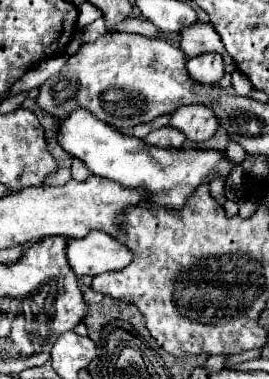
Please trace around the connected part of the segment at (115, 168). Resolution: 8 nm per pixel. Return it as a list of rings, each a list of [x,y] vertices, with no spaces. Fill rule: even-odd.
[[[75,109],[67,121],[59,123],[59,143],[67,153],[81,159],[95,175],[107,177],[127,189],[143,191],[151,203],[163,209],[181,209],[197,187],[207,185],[213,179],[227,181],[237,167],[217,149],[161,149],[147,145],[139,137],[121,135],[85,109]]]

